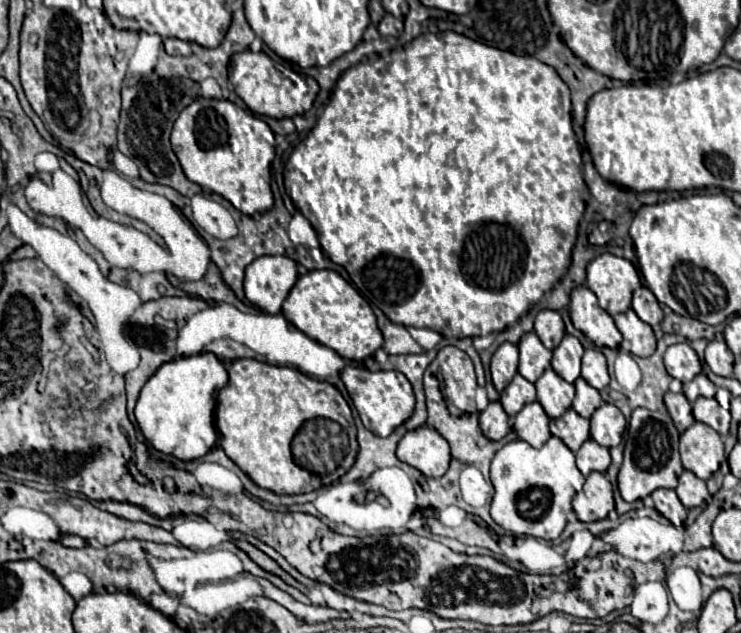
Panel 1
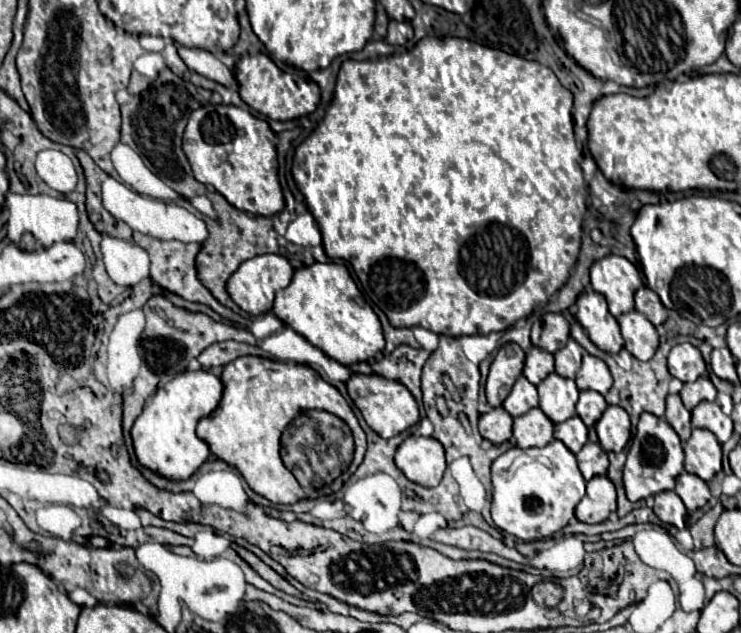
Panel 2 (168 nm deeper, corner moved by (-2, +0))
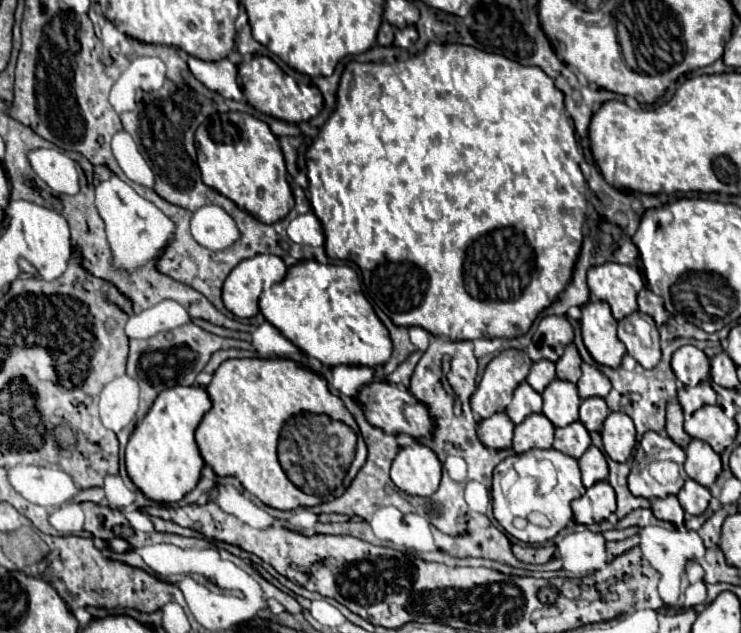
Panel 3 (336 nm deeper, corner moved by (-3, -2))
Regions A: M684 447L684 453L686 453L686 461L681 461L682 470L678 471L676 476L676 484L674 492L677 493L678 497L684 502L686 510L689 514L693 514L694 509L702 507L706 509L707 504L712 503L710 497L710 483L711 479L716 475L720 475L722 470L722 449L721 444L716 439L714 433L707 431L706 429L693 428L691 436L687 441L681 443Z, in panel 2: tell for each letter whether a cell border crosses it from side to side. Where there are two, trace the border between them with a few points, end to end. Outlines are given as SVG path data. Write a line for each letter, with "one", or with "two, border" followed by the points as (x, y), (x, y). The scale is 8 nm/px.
A: two, border (682, 469), (696, 474), (709, 483)

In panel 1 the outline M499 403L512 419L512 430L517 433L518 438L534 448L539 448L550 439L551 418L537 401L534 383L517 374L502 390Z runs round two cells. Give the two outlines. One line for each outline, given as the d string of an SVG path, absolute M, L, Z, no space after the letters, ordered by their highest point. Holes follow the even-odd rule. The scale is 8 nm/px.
M517 374L512 378L510 384L502 390L499 397L499 403L504 406L504 410L512 419L522 410L527 403L537 401L537 391L534 383L530 383Z
M538 401L527 403L522 410L512 418L513 428L518 438L539 448L550 439L549 424L551 418L546 415Z

